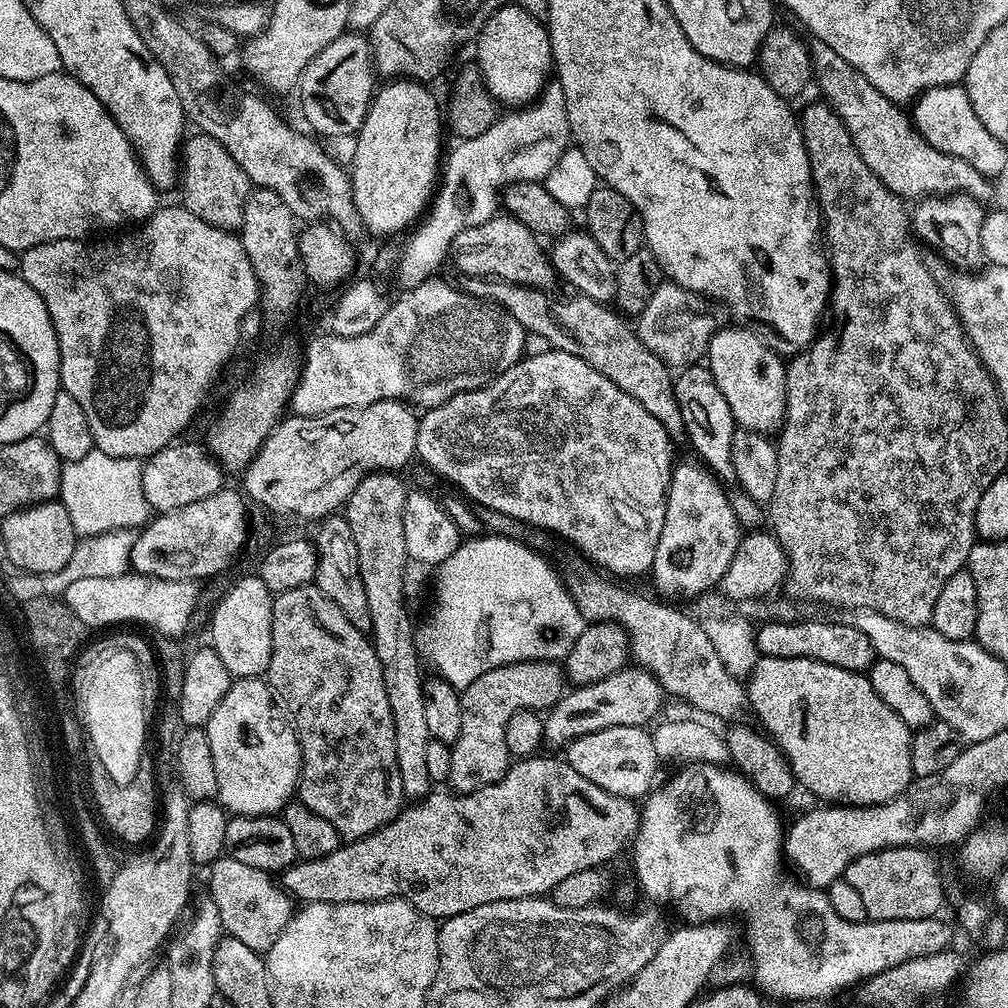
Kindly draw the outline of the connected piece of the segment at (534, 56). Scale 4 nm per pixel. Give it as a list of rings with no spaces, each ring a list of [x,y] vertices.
[[[508,2],[486,21],[478,33],[479,40],[475,59],[492,97],[501,105],[533,103],[549,83],[554,68],[547,27],[537,17]]]

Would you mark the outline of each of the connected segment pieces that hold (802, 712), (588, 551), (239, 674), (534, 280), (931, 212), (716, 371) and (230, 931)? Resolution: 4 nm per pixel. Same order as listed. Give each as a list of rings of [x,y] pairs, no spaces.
[[[760,656],[756,661],[756,665],[752,667],[750,675],[746,680],[746,691],[748,693],[748,703],[750,705],[751,711],[756,711],[756,716],[758,719],[764,723],[763,731],[767,733],[769,737],[774,741],[777,748],[783,753],[784,759],[787,760],[788,765],[792,767],[792,775],[794,777],[795,783],[800,784],[804,788],[809,788],[816,796],[821,796],[821,801],[824,802],[843,802],[848,806],[875,806],[878,804],[887,804],[896,799],[897,796],[904,795],[908,791],[908,785],[912,783],[914,777],[912,775],[912,767],[910,766],[910,742],[912,741],[913,729],[906,726],[906,722],[902,722],[902,718],[898,718],[898,714],[894,714],[894,710],[890,710],[890,706],[886,706],[886,702],[882,702],[882,698],[878,698],[878,694],[874,694],[874,686],[870,686],[867,675],[851,672],[850,670],[842,670],[838,666],[830,666],[829,664],[823,664],[817,660],[803,660],[802,658],[770,658],[769,656]]]
[[[545,350],[537,356],[525,355],[510,370],[506,370],[495,380],[491,380],[484,388],[475,388],[462,394],[454,394],[446,402],[436,408],[427,409],[420,416],[418,426],[418,442],[416,456],[424,459],[428,468],[433,468],[440,476],[445,476],[452,484],[457,484],[459,491],[473,505],[489,508],[492,511],[501,511],[510,518],[520,521],[521,525],[533,524],[536,528],[545,528],[548,532],[557,532],[564,540],[569,540],[576,548],[581,548],[593,565],[601,569],[606,568],[618,576],[640,576],[652,567],[654,550],[658,546],[658,534],[662,534],[662,522],[666,514],[666,498],[668,483],[672,477],[674,459],[672,450],[674,443],[662,426],[662,422],[654,418],[653,414],[635,401],[630,394],[604,377],[593,366],[588,365],[582,358],[575,357],[555,350]]]
[[[259,574],[244,576],[217,602],[212,612],[210,647],[222,658],[233,678],[260,678],[268,671],[272,653],[273,595]]]
[[[497,214],[482,222],[482,226],[470,226],[462,230],[462,234],[454,238],[450,260],[456,263],[457,273],[466,276],[487,277],[548,290],[552,288],[552,283],[557,283],[558,277],[539,243],[541,241],[536,233],[522,226],[522,222],[507,214]]]
[[[929,196],[911,209],[910,223],[913,233],[919,239],[921,236],[934,251],[941,252],[956,270],[976,270],[985,263],[979,234],[986,212],[980,208],[983,208],[981,203],[969,196]]]
[[[731,326],[732,328],[721,327],[708,342],[706,353],[706,367],[718,382],[718,390],[722,390],[722,398],[730,405],[730,414],[736,419],[740,428],[751,432],[763,432],[772,434],[784,423],[786,414],[786,364],[777,353],[773,352],[756,333],[743,326]]]
[[[230,855],[218,857],[207,869],[208,888],[227,935],[250,946],[250,950],[266,954],[278,942],[282,930],[292,921],[294,900],[269,873],[245,866]]]

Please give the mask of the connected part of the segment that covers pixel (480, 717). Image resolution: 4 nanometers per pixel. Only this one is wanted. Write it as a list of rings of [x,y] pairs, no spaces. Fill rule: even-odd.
[[[523,660],[517,664],[486,670],[482,678],[474,678],[470,686],[460,692],[462,706],[462,734],[451,745],[450,774],[447,783],[459,794],[473,792],[482,786],[505,779],[509,775],[510,757],[506,750],[506,722],[516,712],[527,708],[547,710],[564,696],[564,669],[554,660]]]

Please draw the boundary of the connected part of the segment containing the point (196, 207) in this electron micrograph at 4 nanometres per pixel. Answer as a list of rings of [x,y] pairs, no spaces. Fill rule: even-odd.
[[[189,135],[182,144],[182,167],[178,173],[178,193],[184,199],[182,207],[190,210],[190,214],[198,214],[202,222],[210,222],[210,226],[236,232],[242,226],[242,214],[254,185],[242,166],[230,158],[213,136],[195,135]]]

